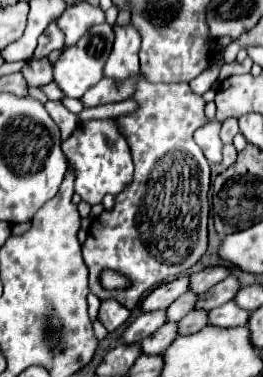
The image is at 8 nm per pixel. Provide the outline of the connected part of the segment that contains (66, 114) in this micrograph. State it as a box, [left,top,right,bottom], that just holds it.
[45,102,77,140]

